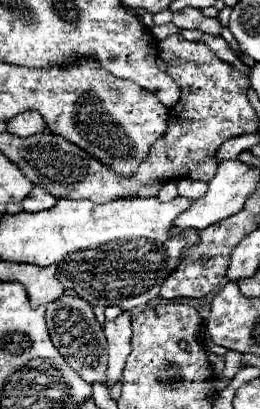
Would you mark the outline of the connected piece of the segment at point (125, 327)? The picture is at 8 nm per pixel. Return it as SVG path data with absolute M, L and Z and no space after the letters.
M123 312L119 318L105 324L105 336L107 336L107 352L109 352L109 364L107 364L107 380L103 382L105 388L113 388L121 372L125 368L125 360L131 352L131 314Z

